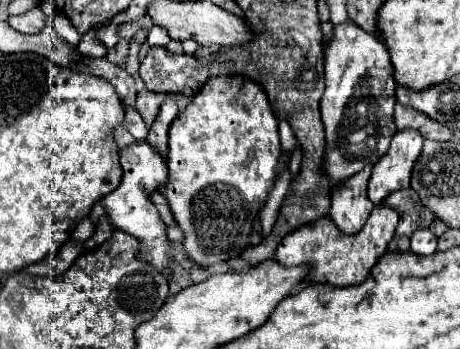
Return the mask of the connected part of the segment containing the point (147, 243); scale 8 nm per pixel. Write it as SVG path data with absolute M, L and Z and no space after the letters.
M134 142L132 146L120 150L120 164L124 170L124 178L120 186L104 196L100 202L106 208L108 222L116 230L124 230L126 234L132 234L134 238L140 240L140 254L138 258L144 262L150 262L160 274L168 276L170 270L170 260L172 260L172 242L166 236L166 224L162 222L156 206L150 200L150 194L156 192L164 182L168 180L168 166L164 158L148 144L148 142Z

